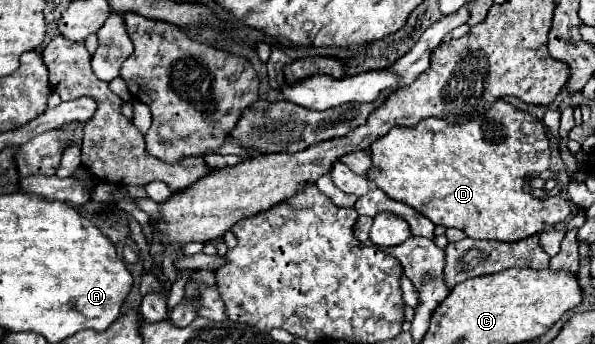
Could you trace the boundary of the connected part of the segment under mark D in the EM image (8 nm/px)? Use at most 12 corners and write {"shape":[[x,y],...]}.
{"shape":[[427,118],[371,146],[369,180],[433,224],[517,242],[571,206],[525,192],[545,128]]}

